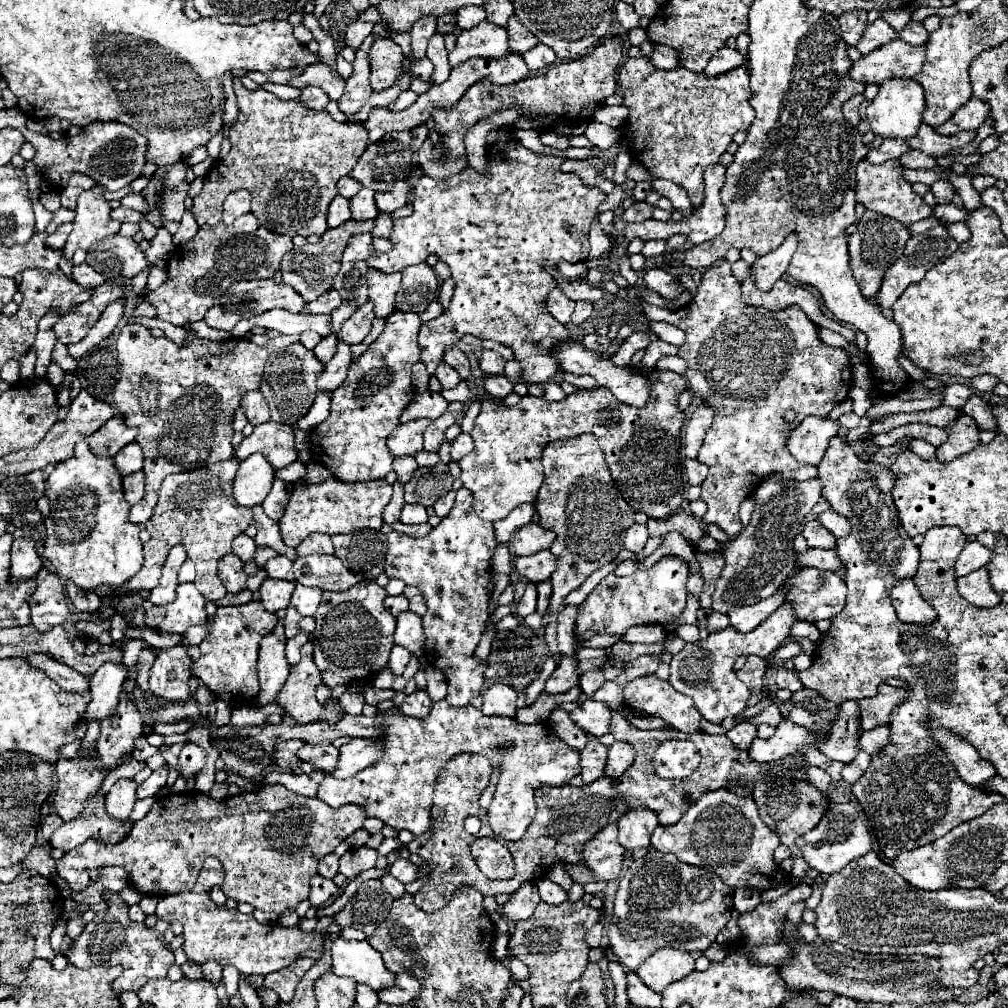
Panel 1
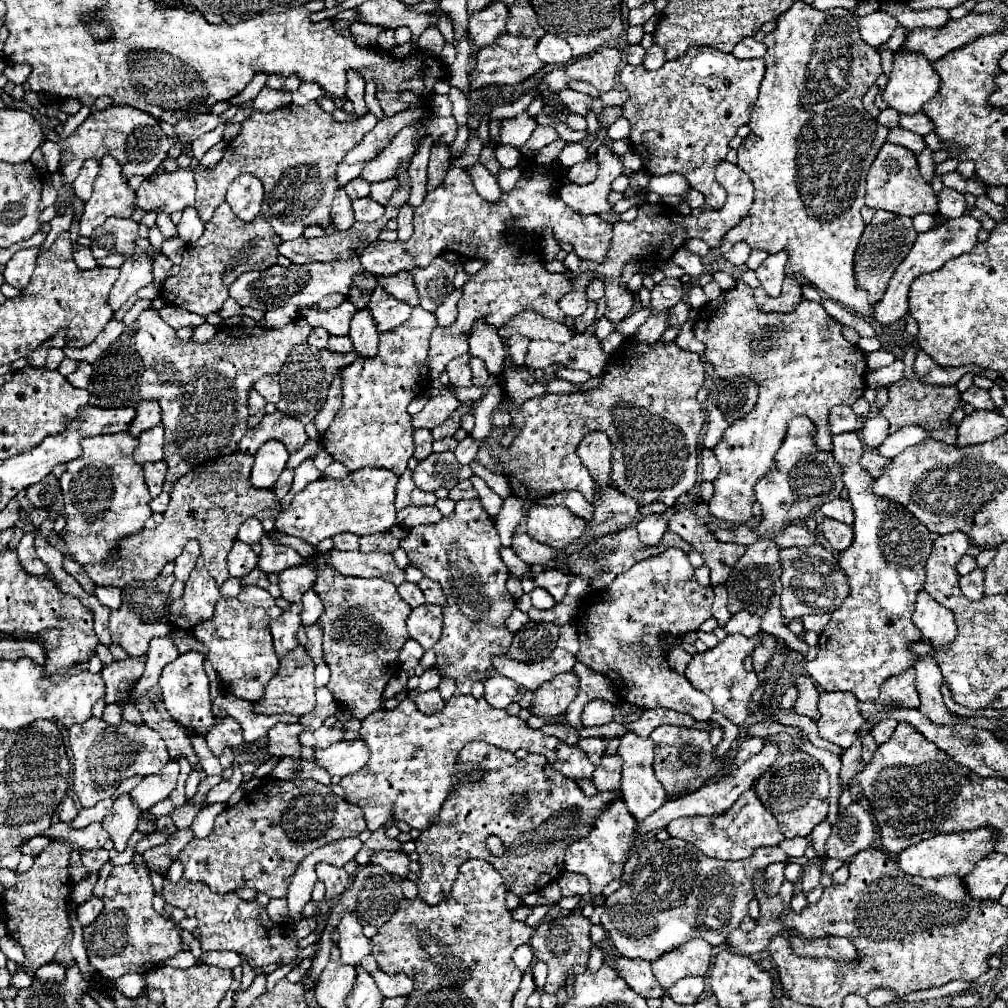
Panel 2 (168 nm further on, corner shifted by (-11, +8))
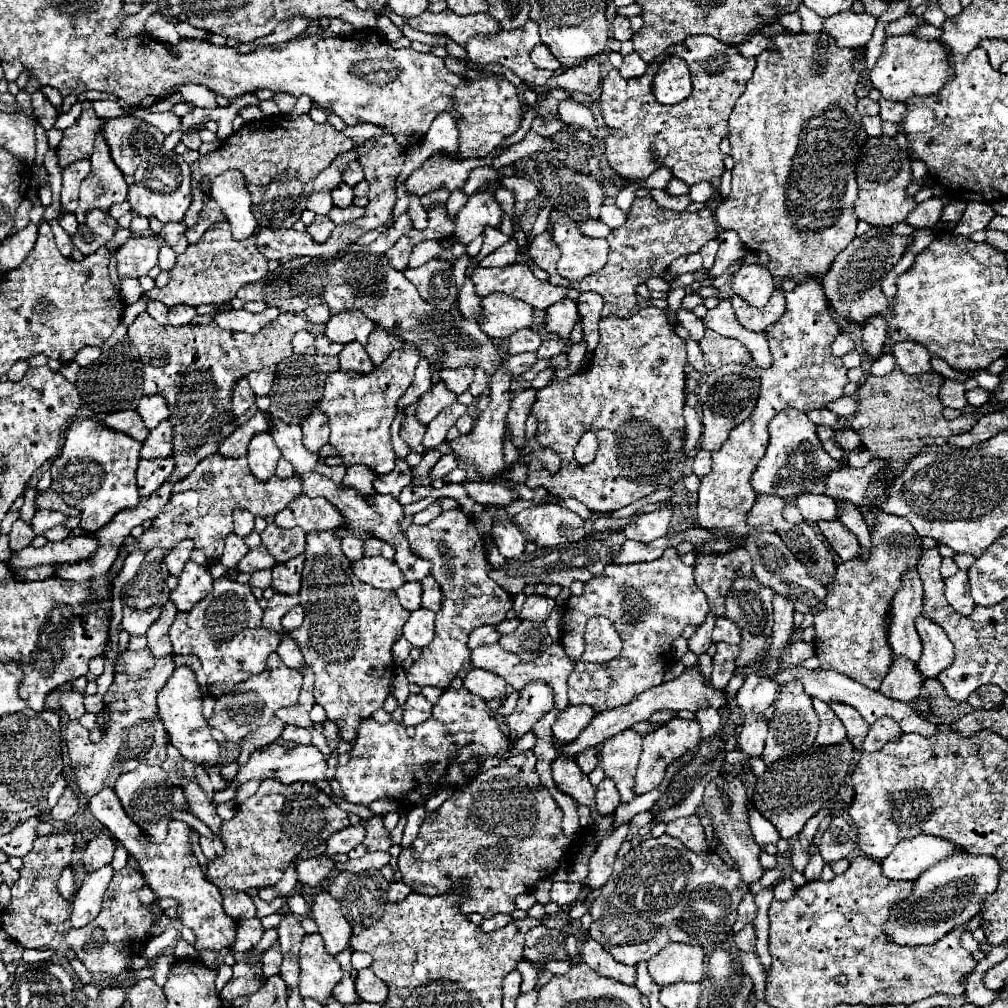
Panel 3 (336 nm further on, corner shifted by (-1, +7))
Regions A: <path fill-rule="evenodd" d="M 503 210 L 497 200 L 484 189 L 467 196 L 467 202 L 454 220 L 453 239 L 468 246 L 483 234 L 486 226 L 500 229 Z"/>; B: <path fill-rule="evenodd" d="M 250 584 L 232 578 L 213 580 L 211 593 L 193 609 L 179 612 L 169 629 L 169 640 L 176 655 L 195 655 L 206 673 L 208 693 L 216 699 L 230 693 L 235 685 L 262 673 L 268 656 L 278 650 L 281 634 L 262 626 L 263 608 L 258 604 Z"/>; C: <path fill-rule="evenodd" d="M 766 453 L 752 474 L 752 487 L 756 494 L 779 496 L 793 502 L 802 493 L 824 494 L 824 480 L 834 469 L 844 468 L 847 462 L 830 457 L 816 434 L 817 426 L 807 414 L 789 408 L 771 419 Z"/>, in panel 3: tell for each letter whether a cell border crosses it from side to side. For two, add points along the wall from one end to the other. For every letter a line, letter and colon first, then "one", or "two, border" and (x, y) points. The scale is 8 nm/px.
A: one
B: one
C: one

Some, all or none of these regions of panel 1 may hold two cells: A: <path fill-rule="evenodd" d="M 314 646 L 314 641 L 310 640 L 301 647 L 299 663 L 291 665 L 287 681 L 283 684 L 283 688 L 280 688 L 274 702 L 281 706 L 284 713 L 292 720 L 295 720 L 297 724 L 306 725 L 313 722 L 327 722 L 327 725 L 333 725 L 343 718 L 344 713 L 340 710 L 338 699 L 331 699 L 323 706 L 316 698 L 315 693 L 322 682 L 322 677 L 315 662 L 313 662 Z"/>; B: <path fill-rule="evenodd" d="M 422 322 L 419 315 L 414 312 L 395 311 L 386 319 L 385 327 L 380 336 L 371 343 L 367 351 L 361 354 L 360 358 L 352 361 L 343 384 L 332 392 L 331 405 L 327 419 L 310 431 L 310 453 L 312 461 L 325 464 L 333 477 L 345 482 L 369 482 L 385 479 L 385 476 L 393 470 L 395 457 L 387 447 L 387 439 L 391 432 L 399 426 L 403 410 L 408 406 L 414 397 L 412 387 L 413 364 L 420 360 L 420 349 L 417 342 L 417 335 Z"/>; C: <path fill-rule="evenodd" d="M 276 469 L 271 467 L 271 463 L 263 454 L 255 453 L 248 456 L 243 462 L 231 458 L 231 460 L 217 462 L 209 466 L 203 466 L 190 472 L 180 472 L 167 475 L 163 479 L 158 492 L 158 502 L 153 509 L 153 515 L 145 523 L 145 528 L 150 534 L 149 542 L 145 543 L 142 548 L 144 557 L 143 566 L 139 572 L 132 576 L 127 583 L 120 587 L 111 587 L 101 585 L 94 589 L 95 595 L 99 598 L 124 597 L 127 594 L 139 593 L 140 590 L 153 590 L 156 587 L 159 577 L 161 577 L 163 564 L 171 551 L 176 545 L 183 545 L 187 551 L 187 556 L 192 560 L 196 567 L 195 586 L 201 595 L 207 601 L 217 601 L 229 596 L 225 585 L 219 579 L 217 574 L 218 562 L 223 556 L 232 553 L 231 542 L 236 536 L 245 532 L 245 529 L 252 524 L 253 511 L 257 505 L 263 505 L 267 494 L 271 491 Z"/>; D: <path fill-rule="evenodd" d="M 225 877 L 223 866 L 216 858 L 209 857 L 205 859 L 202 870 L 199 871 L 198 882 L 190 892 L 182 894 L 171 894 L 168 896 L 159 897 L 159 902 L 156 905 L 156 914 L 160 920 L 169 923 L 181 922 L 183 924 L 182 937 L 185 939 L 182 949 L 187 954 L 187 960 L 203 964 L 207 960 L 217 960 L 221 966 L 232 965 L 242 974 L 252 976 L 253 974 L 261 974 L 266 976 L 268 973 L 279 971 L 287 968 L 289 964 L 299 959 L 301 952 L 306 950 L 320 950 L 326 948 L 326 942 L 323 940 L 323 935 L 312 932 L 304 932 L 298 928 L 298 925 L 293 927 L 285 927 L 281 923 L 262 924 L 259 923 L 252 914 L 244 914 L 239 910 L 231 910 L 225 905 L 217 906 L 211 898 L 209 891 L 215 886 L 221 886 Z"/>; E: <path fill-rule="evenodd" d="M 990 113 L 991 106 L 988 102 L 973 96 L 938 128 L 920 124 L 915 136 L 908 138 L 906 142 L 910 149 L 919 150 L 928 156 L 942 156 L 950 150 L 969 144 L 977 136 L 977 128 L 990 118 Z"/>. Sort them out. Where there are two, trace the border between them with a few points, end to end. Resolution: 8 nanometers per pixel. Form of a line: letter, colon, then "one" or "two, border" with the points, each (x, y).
A: one
B: one
C: two, border (240, 462), (233, 478), (232, 495), (238, 503), (251, 509)
D: one
E: two, border (934, 131), (942, 134), (954, 134), (961, 130), (975, 131)

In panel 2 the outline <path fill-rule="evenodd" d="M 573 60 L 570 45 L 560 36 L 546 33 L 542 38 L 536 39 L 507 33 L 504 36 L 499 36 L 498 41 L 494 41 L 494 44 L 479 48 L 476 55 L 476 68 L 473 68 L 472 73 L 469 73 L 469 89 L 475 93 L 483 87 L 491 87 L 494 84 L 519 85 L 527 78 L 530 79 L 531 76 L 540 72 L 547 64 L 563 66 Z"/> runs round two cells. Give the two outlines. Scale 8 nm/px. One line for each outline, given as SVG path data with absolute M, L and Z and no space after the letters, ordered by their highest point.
M507 33L504 36L499 36L498 41L494 41L494 44L479 48L476 55L476 68L473 68L472 73L469 73L470 91L475 93L483 87L491 87L494 84L519 85L540 72L545 65L538 59L535 52L536 43L538 43L538 39L534 37L525 38Z
M546 33L542 38L539 38L535 52L544 65L563 66L574 60L570 45L555 34Z

